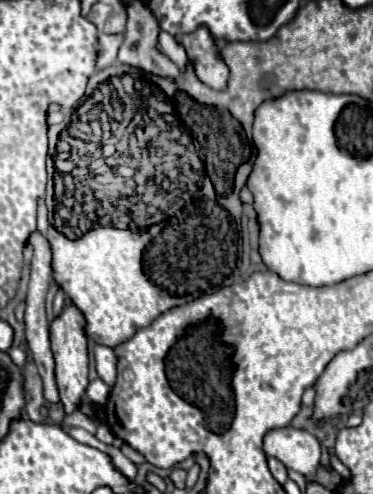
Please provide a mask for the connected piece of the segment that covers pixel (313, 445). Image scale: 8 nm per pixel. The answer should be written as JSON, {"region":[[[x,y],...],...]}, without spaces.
{"region":[[[282,427],[264,437],[264,453],[282,461],[288,469],[302,473],[304,477],[316,475],[320,463],[320,443],[304,429]]]}

